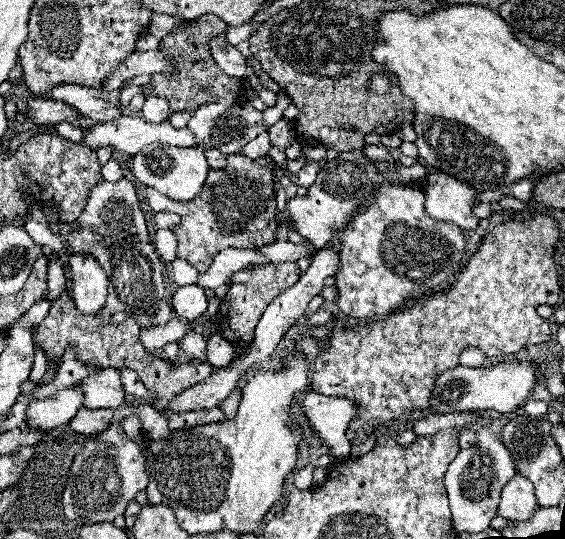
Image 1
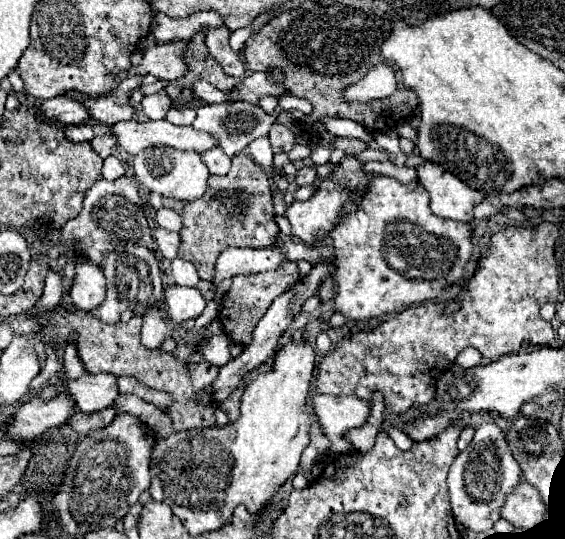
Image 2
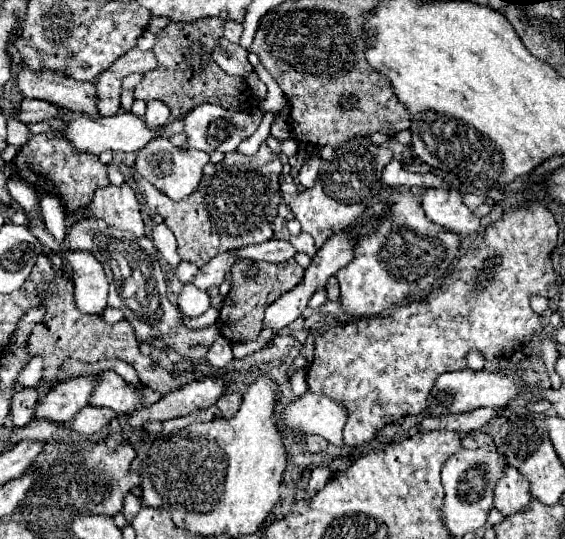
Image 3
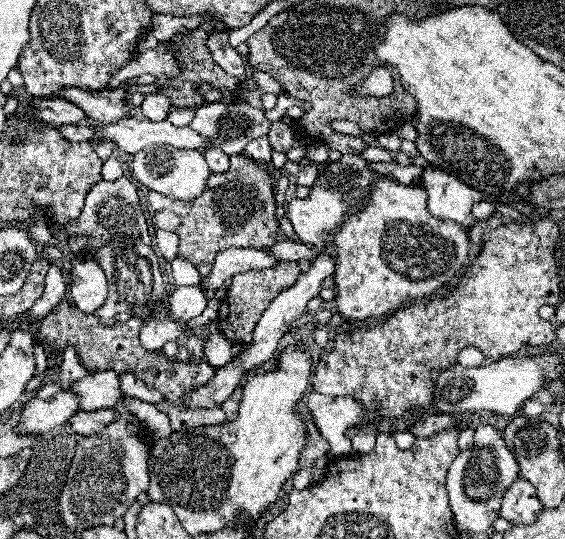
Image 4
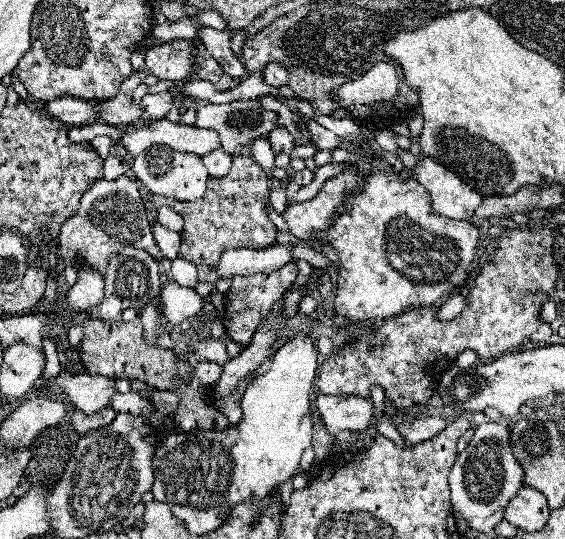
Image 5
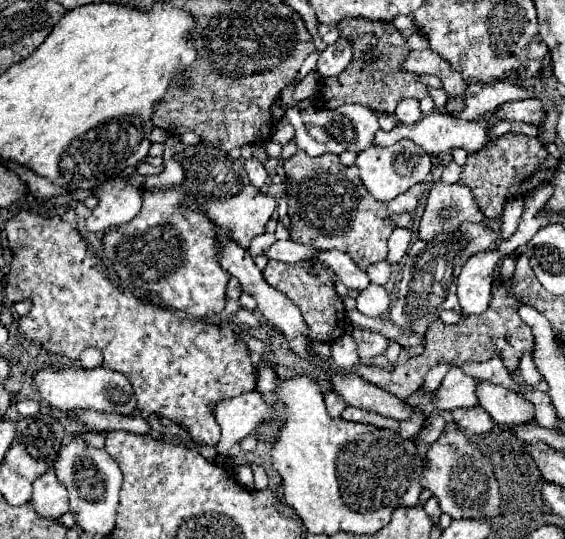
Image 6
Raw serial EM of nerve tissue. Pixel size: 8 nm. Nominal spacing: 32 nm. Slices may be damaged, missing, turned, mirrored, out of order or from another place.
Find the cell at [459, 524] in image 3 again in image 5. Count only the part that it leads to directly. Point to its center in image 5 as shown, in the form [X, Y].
[486, 474]

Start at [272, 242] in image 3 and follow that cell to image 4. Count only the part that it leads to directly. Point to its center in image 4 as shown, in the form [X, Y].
[286, 251]

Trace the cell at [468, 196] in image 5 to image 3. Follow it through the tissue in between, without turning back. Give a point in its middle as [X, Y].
[445, 209]

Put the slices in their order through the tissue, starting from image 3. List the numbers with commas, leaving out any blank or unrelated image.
3, 6, 1, 4, 2, 5

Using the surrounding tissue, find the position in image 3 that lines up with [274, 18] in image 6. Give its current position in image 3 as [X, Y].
[290, 18]

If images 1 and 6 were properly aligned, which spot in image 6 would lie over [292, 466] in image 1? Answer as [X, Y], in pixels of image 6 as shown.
[272, 466]

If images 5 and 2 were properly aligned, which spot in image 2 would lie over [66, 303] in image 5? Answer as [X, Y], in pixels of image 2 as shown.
[66, 303]

